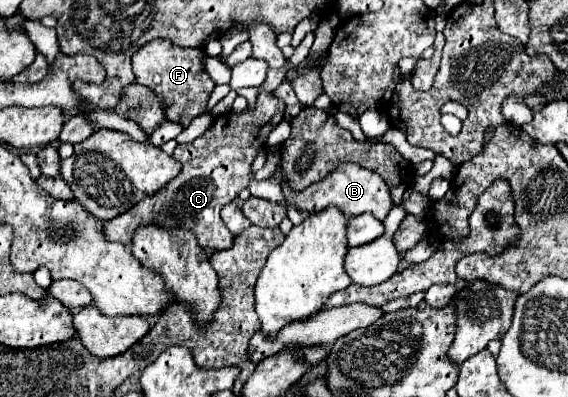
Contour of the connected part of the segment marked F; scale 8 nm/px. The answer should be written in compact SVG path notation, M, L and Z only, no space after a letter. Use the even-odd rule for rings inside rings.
M153 40L133 54L133 72L137 82L151 88L157 96L163 96L167 120L177 122L183 128L187 128L195 116L207 112L207 100L215 88L215 82L205 70L203 58L205 52L201 48L181 48L171 40ZM173 108L175 112L171 112Z

